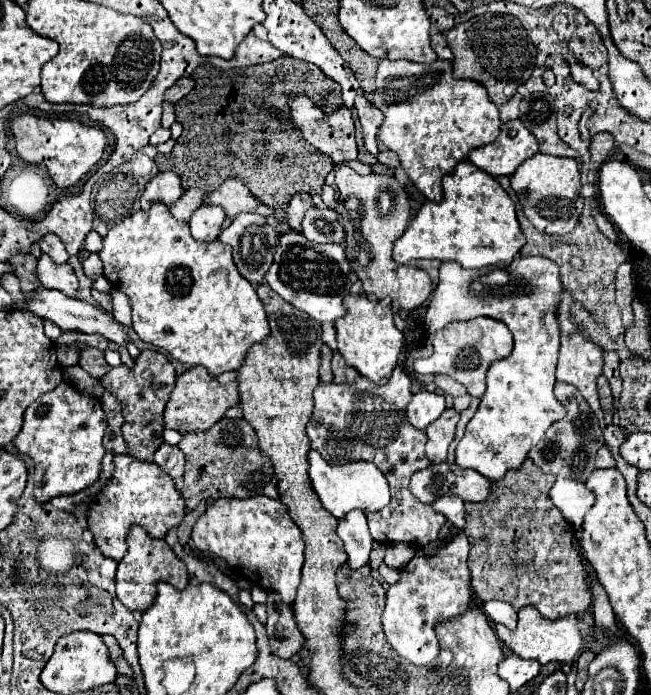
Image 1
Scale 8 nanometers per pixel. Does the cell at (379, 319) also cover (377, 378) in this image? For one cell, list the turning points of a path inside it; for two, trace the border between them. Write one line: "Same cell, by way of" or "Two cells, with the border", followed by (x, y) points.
Same cell, by way of (371, 359)

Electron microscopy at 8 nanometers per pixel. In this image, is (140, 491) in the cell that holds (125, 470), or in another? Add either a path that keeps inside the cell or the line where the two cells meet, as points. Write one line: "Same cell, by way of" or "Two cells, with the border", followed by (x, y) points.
Same cell, by way of (125, 480)

